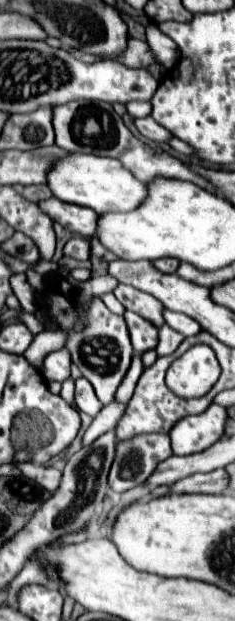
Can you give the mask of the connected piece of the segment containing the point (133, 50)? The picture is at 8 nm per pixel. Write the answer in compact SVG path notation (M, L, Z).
M129 39L125 55L121 55L119 59L121 59L123 65L127 63L127 67L135 67L135 69L155 63L155 59L149 51L149 45L145 41L137 41L137 39Z

